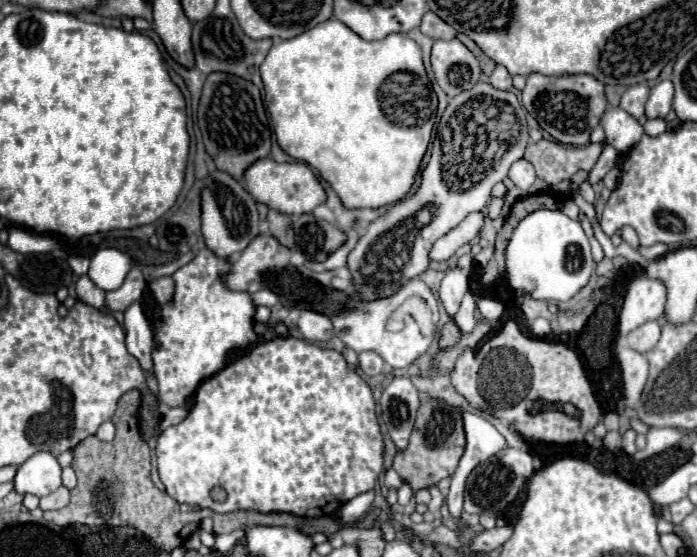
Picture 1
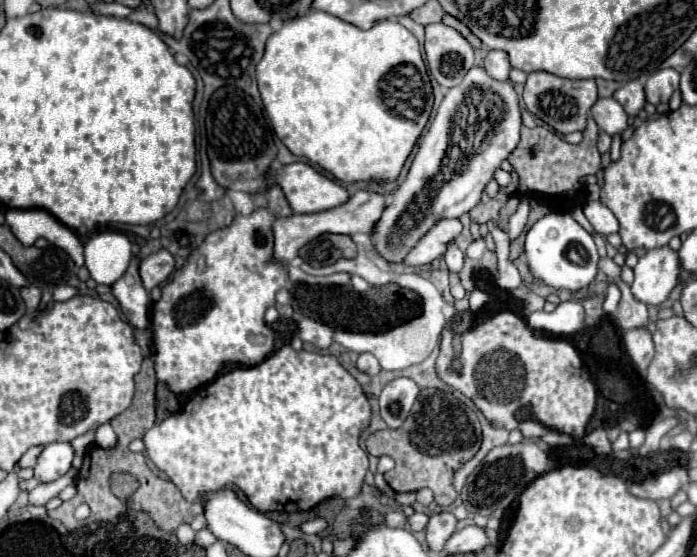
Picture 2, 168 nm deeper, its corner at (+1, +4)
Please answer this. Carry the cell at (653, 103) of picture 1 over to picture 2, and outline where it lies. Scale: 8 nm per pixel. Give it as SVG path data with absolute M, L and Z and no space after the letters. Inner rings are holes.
M675 69L655 71L645 83L647 103L651 103L651 105L667 103L669 97L677 91L677 87L679 87L679 73Z

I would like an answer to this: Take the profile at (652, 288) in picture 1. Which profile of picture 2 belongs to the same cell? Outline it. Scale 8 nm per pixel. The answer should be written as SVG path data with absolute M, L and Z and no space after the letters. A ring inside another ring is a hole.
M659 247L647 251L635 271L635 281L631 285L631 293L645 305L661 305L679 277L679 257L677 251L669 247Z

